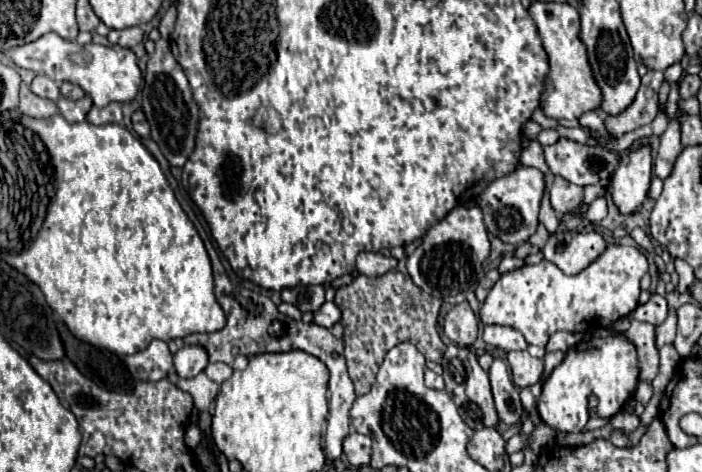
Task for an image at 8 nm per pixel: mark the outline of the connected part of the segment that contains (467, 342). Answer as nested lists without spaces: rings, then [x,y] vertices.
[[[468,302],[456,304],[443,321],[443,332],[458,346],[472,346],[478,336],[478,320]]]

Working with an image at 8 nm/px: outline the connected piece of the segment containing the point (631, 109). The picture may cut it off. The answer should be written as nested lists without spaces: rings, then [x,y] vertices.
[[[648,70],[642,76],[642,86],[636,94],[636,100],[618,116],[604,116],[606,130],[612,136],[622,136],[638,126],[650,124],[658,114],[658,90],[664,82],[664,72]]]

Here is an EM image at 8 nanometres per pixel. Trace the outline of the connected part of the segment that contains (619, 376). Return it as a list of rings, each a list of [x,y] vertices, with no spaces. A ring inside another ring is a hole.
[[[626,336],[580,340],[576,346],[572,346],[566,352],[562,364],[546,380],[544,392],[538,400],[540,418],[548,426],[552,426],[560,432],[580,432],[584,428],[584,424],[590,420],[590,410],[588,410],[590,394],[594,394],[598,398],[598,410],[596,410],[598,416],[612,418],[614,414],[618,414],[624,408],[624,404],[636,392],[638,377],[636,346]],[[606,360],[612,362],[608,372],[606,372]]]

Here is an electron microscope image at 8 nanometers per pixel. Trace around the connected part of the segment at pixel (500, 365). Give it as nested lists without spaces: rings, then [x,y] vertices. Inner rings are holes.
[[[494,358],[488,376],[490,376],[494,404],[496,404],[496,412],[498,412],[500,422],[506,426],[516,424],[522,416],[522,404],[520,404],[518,388],[510,380],[508,366],[500,358]]]

